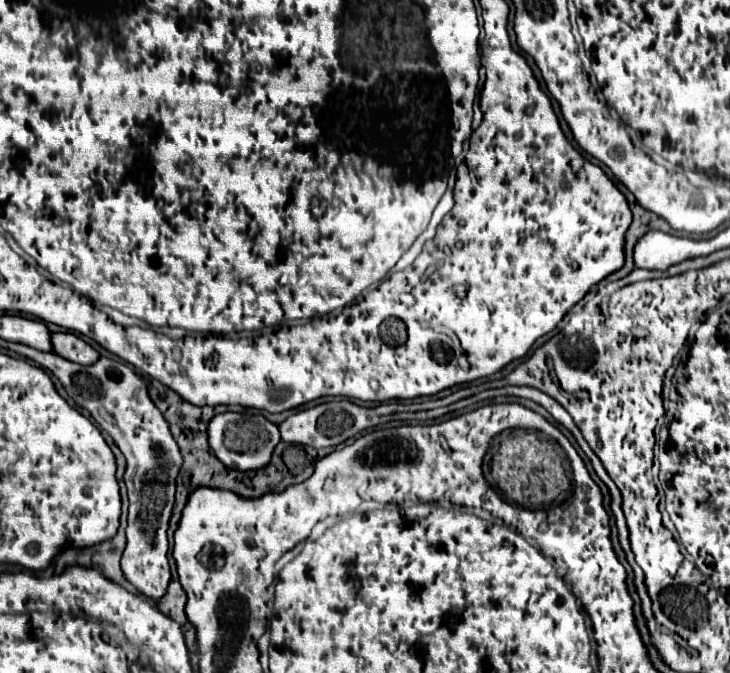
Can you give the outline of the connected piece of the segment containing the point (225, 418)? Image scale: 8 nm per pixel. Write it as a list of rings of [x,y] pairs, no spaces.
[[[225,412],[225,414],[217,414],[209,422],[209,446],[213,448],[215,456],[233,470],[265,468],[279,442],[281,442],[279,428],[261,414],[251,416],[251,414],[239,414],[239,412]]]

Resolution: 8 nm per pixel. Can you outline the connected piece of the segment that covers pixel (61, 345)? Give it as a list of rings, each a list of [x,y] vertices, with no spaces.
[[[61,332],[61,334],[53,334],[51,340],[53,340],[53,352],[57,352],[59,356],[63,356],[71,362],[89,366],[89,364],[95,364],[99,360],[97,350],[93,350],[87,342],[83,342],[75,334]]]

